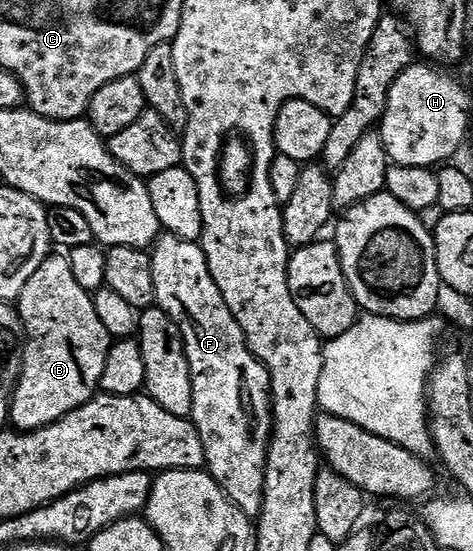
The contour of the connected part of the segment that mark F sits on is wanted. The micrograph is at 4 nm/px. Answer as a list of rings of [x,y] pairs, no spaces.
[[[165,233],[152,248],[151,258],[157,290],[156,306],[172,315],[185,342],[185,352],[193,378],[191,418],[205,446],[207,470],[237,508],[250,517],[260,516],[265,501],[265,462],[273,433],[273,397],[269,371],[246,345],[243,329],[235,321],[233,311],[227,305],[219,285],[215,285],[211,277],[207,257],[200,242]]]

